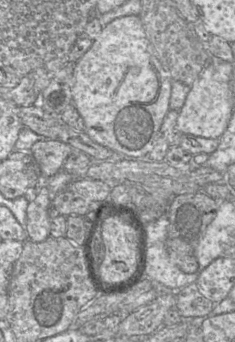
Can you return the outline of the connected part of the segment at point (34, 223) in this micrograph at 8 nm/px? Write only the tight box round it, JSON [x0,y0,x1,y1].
[25,181,54,243]

